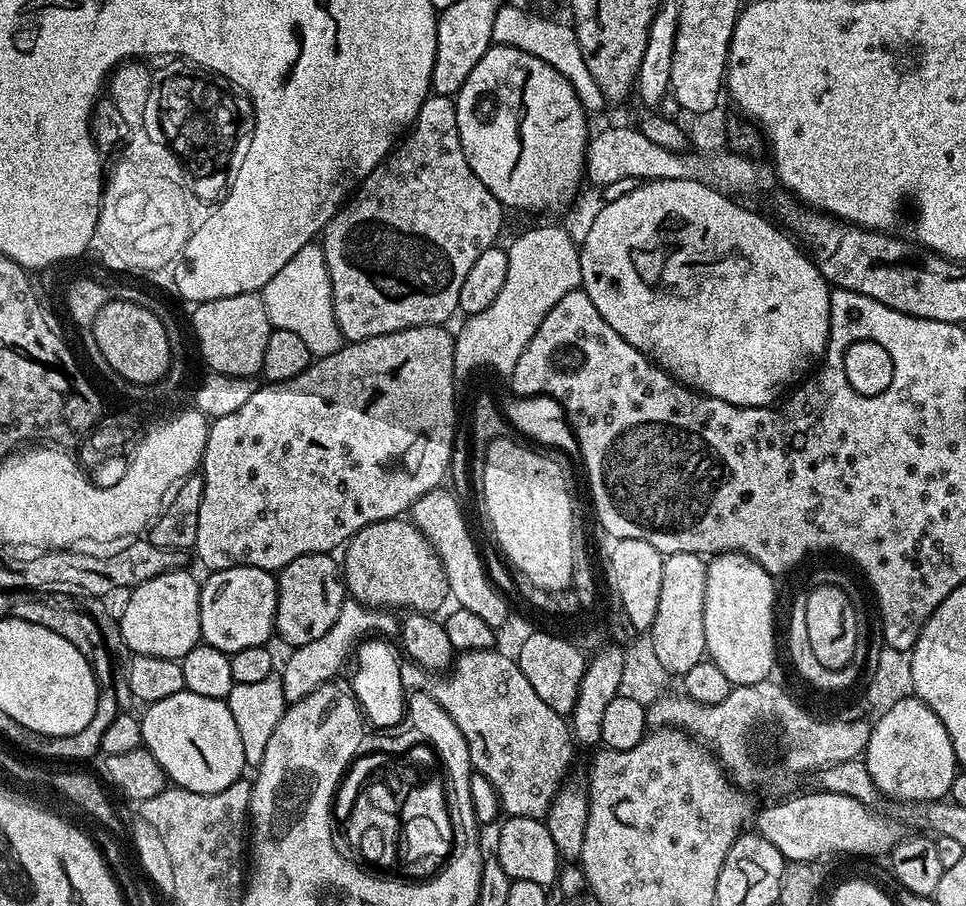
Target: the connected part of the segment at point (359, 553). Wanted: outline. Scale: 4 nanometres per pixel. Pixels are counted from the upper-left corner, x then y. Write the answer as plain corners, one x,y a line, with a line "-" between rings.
397,518
374,522
370,526
358,530
348,541
343,552
342,579
347,595
373,610
404,608
403,610
408,612
436,614
439,613
438,610
444,603
449,603
448,579
440,557
432,548
431,542
416,529
411,519

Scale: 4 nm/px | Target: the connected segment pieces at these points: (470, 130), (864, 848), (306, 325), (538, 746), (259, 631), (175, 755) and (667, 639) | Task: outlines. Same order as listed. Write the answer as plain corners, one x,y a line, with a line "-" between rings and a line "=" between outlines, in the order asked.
493,43
482,54
478,66
470,70
470,78
456,93
458,134
470,170
498,198
505,209
521,208
524,212
544,212
547,208
564,208
576,196
585,175
586,111
580,104
575,86
542,58
516,49
512,45
=
804,792
801,796
792,796
781,804
772,804
755,813
754,828
766,842
774,842
778,850
784,855
785,861
795,862
798,860
819,861
820,856
836,856
841,852
844,856
884,856
887,857
892,849
905,839
905,825
899,819
891,820
888,816
879,816
875,807
858,802
846,794
837,792
=
313,242
302,246
262,290
268,320
273,328
294,330
302,342
312,351
313,357
319,358
334,354
341,347
342,337
336,321
336,311
332,305
332,283
326,266
324,249
=
500,650
461,652
450,671
433,680
436,681
432,685
427,685
428,695
436,699
438,706
454,718
454,726
462,730
462,738
466,738
466,746
470,748
472,767
494,786
501,809
508,816
547,817
552,799
567,781
564,779
572,768
572,755
577,748
569,721
561,713
550,710
550,706
534,694
534,686
530,686
526,674
522,674
519,663
513,657
511,660
503,656
=
254,566
218,568
207,573
200,586
200,638
214,650
234,653
246,646
265,646
276,626
276,576
=
185,690
149,704
143,711
139,717
143,747
154,754
165,777
175,787
214,794
241,779
240,771
246,768
242,738
225,701
202,698
202,694
=
679,552
678,554
670,554
664,557
664,565
662,566
662,591
658,598
658,614
654,616
654,622
650,629
652,635
652,646
650,642
650,652
658,658
658,662
673,677
683,677
684,673
690,670
690,666
698,666
700,660
705,659
708,647
706,646
706,626
704,625
704,607
706,606
706,578
708,577
708,566
703,555
695,552

